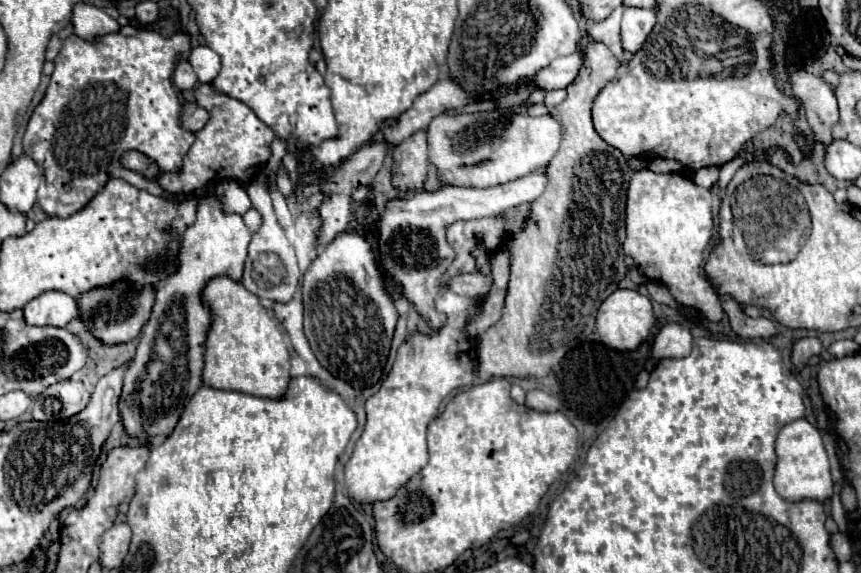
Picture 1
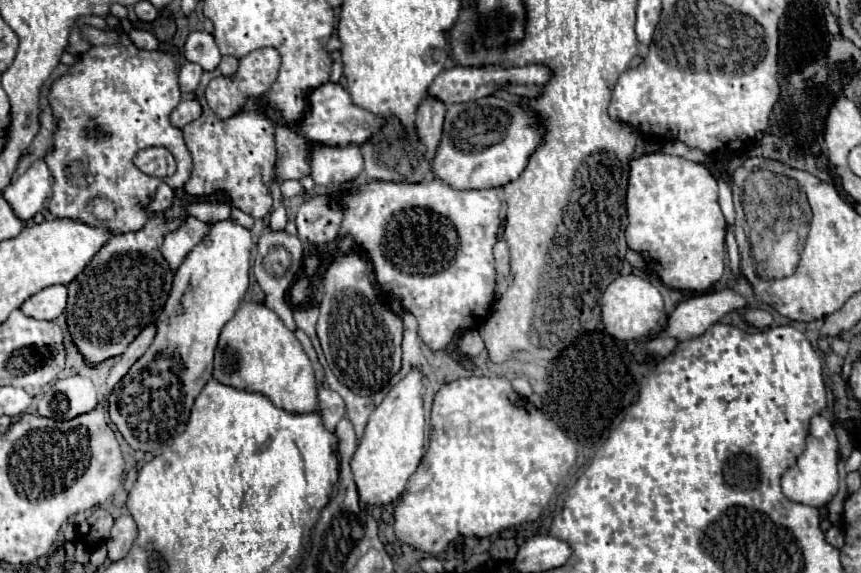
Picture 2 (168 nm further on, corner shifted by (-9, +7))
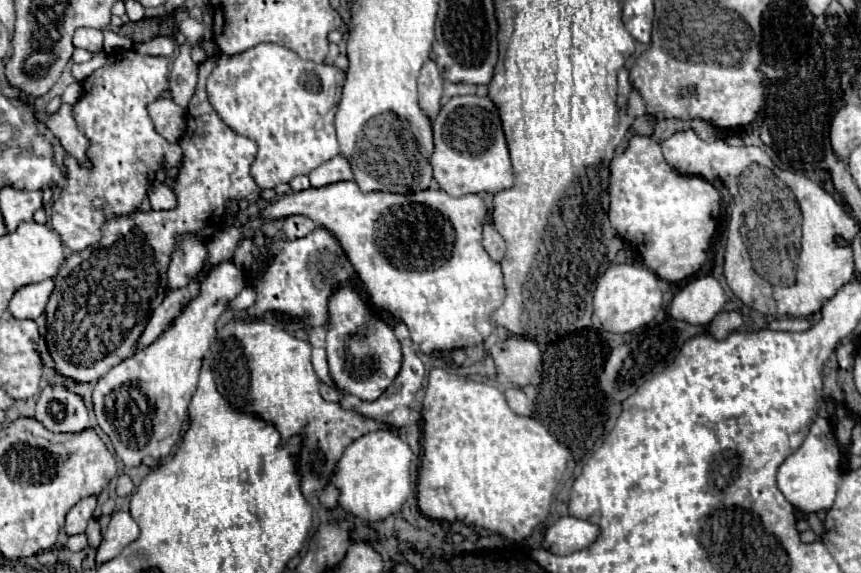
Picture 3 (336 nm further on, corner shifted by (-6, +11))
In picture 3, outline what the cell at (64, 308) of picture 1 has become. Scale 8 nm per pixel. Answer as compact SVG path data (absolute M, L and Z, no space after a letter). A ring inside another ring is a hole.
M44 280L38 284L26 284L18 288L18 292L12 296L8 304L8 312L14 318L38 318L40 314L44 314L44 308L46 308L46 302L52 290L54 290L52 280Z

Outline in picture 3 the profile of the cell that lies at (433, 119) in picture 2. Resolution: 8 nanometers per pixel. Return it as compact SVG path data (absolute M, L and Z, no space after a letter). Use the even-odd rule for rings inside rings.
M426 60L426 64L422 66L422 72L418 76L418 98L420 98L420 106L422 110L434 118L440 110L440 96L442 96L442 76L438 74L436 62L434 60Z

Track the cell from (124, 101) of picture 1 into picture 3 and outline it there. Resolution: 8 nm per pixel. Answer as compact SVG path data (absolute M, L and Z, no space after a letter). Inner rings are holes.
M136 50L116 52L116 54L108 56L108 60L102 68L92 72L92 76L88 76L82 82L82 88L84 88L82 98L74 106L74 118L76 118L76 124L82 130L82 134L90 140L88 156L90 156L94 168L86 170L70 156L64 160L64 166L68 170L68 182L62 188L60 196L54 200L52 218L50 218L54 232L62 238L62 246L68 252L82 252L82 250L90 248L90 244L96 244L100 240L100 226L108 216L114 216L114 214L120 216L120 214L134 212L142 204L142 200L148 192L148 186L152 184L154 174L158 172L160 164L166 164L166 168L172 168L182 162L180 146L168 144L154 130L154 124L146 110L146 106L150 102L154 102L156 98L160 98L162 94L168 92L168 60L166 58L142 56ZM96 198L106 200L106 206L94 208L92 202Z

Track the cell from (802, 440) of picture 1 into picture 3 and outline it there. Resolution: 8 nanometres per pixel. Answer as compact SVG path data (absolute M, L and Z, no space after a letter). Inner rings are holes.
M816 418L802 446L792 452L778 468L778 488L786 500L804 514L816 514L820 510L830 510L836 498L836 488L840 482L840 446L834 436L832 426L824 418Z

